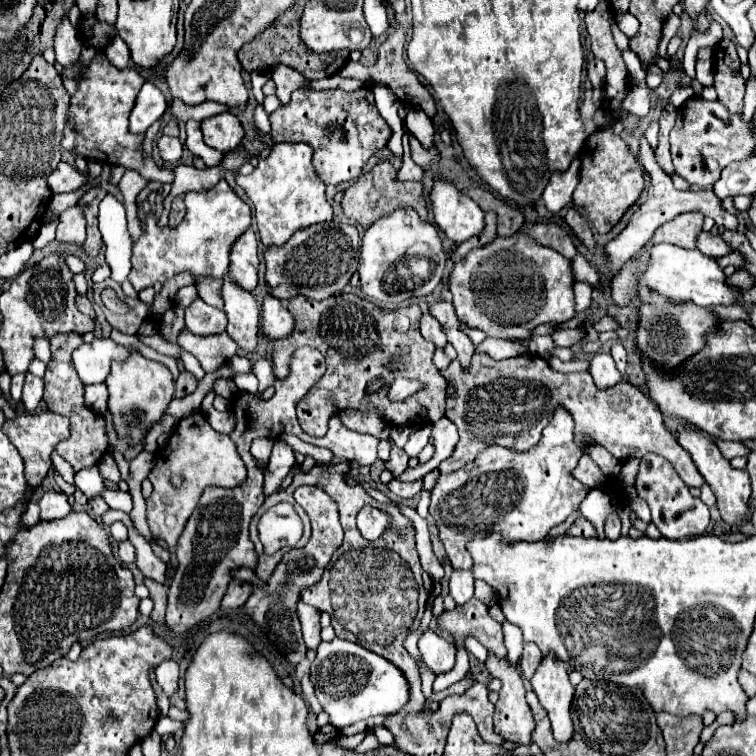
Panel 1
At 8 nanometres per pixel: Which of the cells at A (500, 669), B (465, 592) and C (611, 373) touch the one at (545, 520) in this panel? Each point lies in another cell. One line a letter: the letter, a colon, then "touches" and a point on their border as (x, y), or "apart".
A: apart
B: touches (462, 568)
C: apart

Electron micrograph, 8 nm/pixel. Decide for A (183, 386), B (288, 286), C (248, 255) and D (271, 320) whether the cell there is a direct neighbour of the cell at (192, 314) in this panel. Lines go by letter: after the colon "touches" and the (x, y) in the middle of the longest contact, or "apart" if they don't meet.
A: apart
B: apart
C: apart
D: apart

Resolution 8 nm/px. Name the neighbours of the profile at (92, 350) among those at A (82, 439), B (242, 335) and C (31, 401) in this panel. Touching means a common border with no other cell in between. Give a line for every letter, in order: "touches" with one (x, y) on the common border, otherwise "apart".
A: touches (74, 365)
B: apart
C: apart

